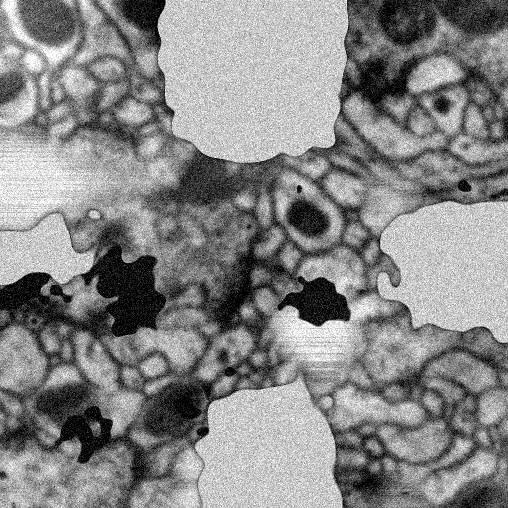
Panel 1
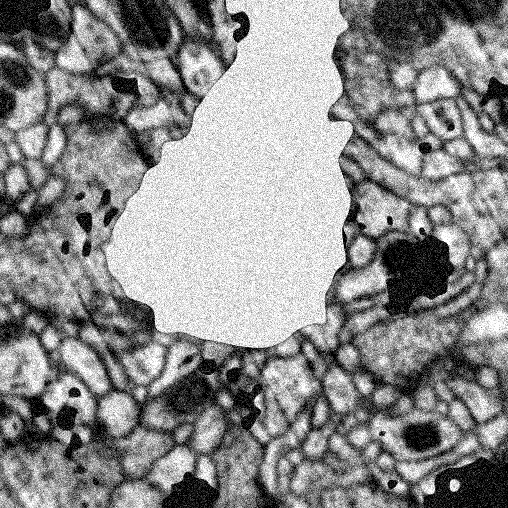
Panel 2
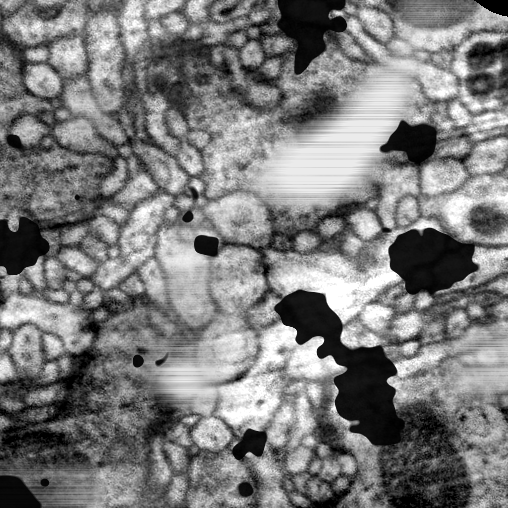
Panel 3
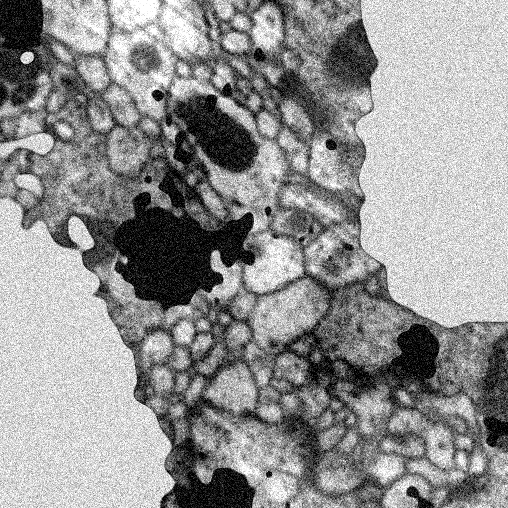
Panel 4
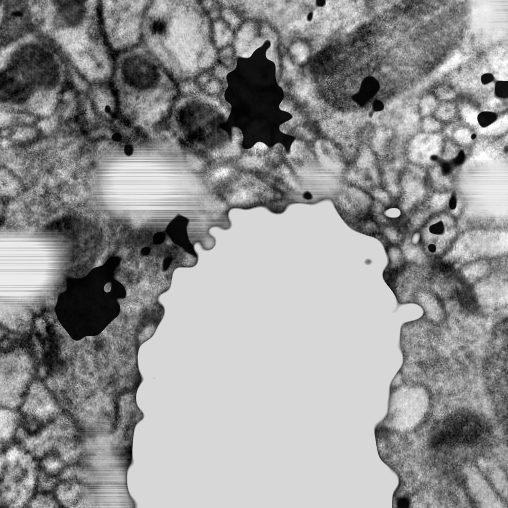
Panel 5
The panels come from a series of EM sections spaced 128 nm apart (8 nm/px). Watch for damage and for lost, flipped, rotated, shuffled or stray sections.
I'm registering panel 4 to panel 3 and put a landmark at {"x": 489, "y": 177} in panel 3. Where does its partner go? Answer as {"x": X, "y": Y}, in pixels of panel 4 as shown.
{"x": 108, "y": 54}

